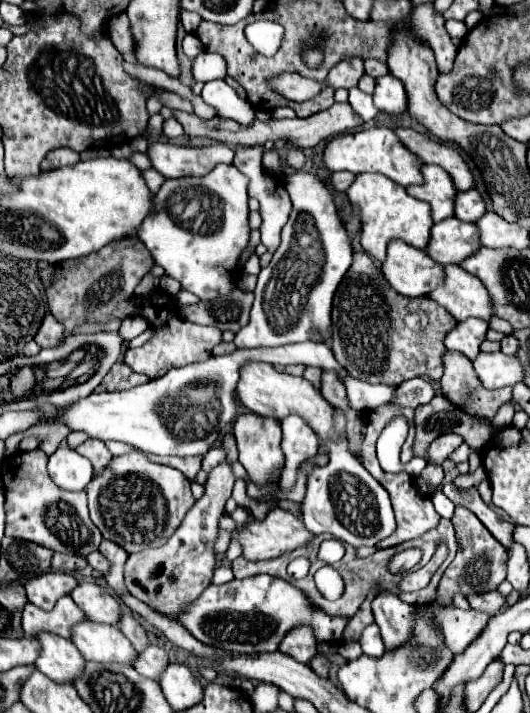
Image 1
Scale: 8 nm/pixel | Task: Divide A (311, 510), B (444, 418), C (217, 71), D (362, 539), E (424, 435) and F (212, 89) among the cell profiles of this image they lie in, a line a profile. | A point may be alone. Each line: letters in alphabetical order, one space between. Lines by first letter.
A D
B E
C
F

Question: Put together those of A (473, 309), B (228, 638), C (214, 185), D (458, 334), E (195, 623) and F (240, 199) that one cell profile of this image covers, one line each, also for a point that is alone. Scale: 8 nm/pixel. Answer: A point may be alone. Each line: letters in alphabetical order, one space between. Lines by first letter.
A
B E
C F
D

